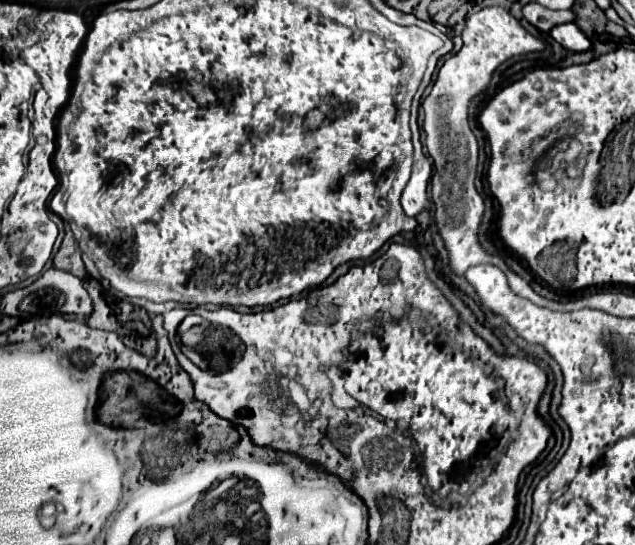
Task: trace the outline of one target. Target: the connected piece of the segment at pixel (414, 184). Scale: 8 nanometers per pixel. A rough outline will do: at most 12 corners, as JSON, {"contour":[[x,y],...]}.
{"contour":[[415,148],[413,174],[401,194],[407,216],[417,216],[429,202],[431,164]]}

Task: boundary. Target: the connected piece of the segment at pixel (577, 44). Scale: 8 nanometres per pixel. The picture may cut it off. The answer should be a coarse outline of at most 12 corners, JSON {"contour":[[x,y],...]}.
{"contour":[[573,22],[553,26],[549,36],[569,52],[591,48]]}

